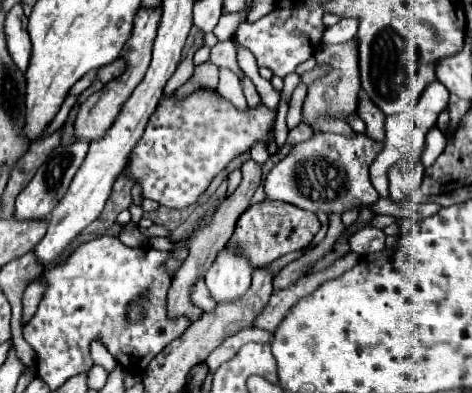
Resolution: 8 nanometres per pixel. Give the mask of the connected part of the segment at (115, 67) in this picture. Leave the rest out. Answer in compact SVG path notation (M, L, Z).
M119 58L119 60L115 60L115 62L111 62L111 64L103 66L103 68L99 68L99 70L97 70L97 78L99 78L103 84L107 84L109 80L117 78L121 72L125 72L125 62L121 62L121 58Z

